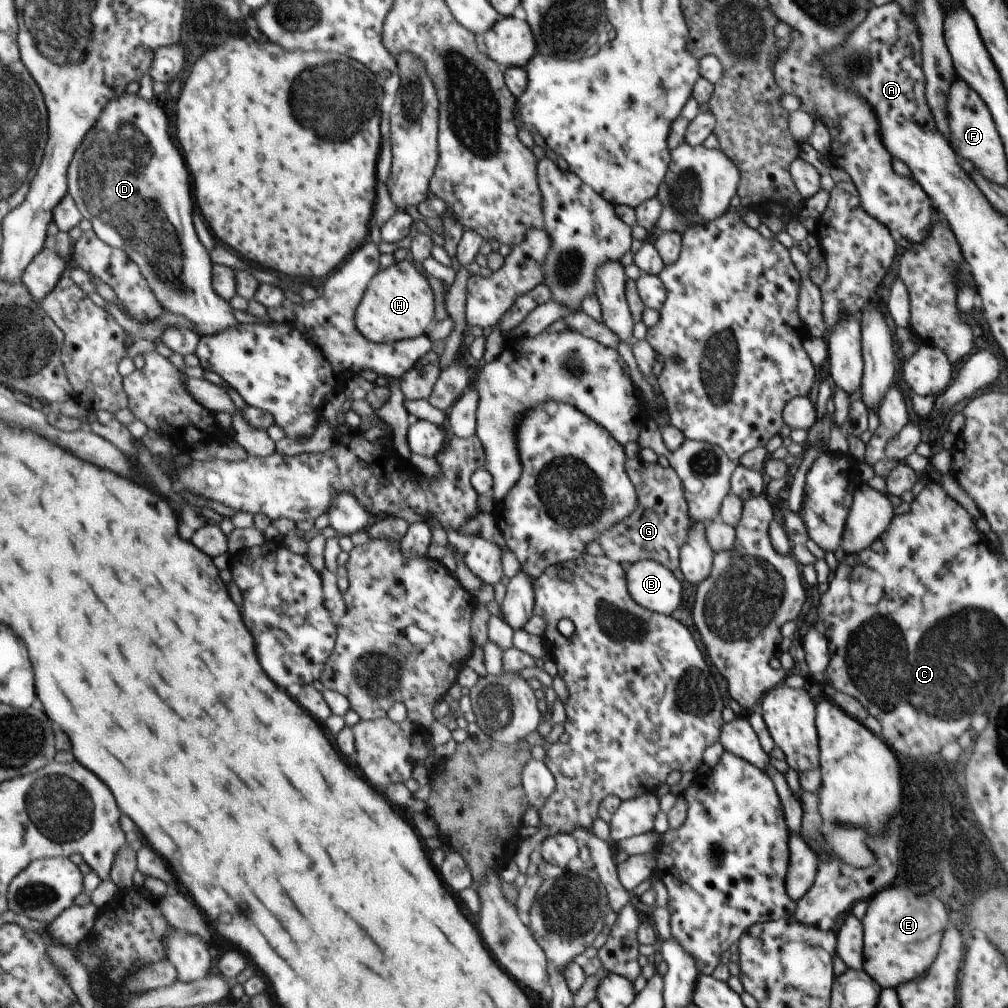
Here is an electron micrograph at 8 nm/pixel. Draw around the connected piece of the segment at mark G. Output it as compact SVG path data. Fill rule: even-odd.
M639 456L625 460L624 469L639 498L637 508L629 517L604 531L597 538L599 546L607 558L620 565L651 559L662 563L667 570L677 570L677 554L687 542L692 524L680 478L671 466L663 468L658 463L649 464Z

